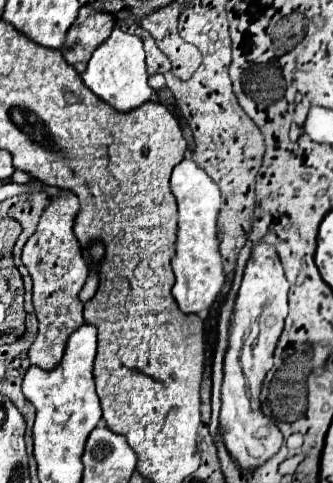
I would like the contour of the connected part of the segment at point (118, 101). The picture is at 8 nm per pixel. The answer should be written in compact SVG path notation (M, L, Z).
M114 28L106 42L102 42L82 74L84 84L104 102L108 102L118 112L130 112L142 104L146 104L152 96L152 88L148 86L148 72L144 62L144 48L142 40L138 36L132 36L128 32L122 32L120 28Z

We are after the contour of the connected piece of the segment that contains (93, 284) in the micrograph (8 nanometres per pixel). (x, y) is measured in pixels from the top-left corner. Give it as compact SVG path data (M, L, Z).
M90 272L90 274L88 274L88 280L86 280L86 284L84 284L82 292L80 292L80 300L82 300L82 302L90 300L90 298L94 296L96 288L98 288L98 276L96 276L94 272Z

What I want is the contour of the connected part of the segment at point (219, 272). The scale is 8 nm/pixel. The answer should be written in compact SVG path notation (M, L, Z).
M184 158L180 164L174 166L170 188L178 202L178 238L176 256L172 260L176 284L172 288L172 296L176 298L184 314L206 314L224 284L224 268L216 232L216 220L222 208L222 194L218 184L190 158Z

